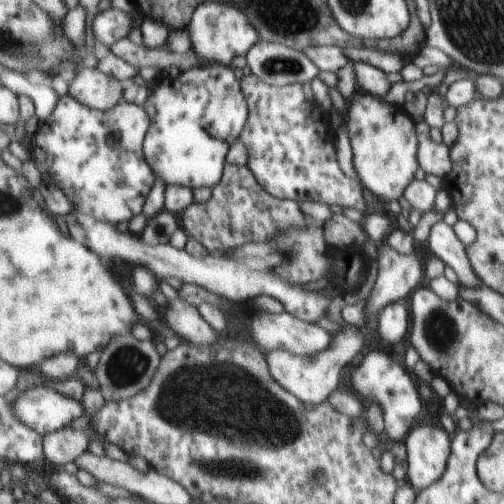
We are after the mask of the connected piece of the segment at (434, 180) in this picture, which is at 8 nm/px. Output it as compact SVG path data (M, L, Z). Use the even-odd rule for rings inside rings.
M427 174L423 180L411 182L402 196L415 211L426 213L432 210L435 196L443 188L444 177Z

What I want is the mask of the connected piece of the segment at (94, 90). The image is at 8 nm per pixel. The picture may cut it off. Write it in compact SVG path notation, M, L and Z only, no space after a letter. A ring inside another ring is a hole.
M79 68L68 85L69 97L99 111L115 107L123 95L122 83L111 76L106 76L98 68Z

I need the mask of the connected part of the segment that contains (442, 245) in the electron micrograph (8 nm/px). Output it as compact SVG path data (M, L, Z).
M442 221L433 224L429 229L427 248L432 255L453 270L457 277L457 283L463 289L479 289L484 286L471 269L464 250L465 247L461 242L458 242L452 228Z

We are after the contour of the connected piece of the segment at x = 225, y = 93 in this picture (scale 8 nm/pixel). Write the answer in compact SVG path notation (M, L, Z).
M205 62L185 71L179 70L179 74L175 77L163 74L142 107L150 120L150 129L146 134L142 152L146 155L146 162L155 172L155 176L159 176L166 186L211 189L217 185L225 169L226 155L230 147L241 137L249 120L249 102L242 94L242 90L239 90L239 82L235 80L233 72L227 68L227 65Z

